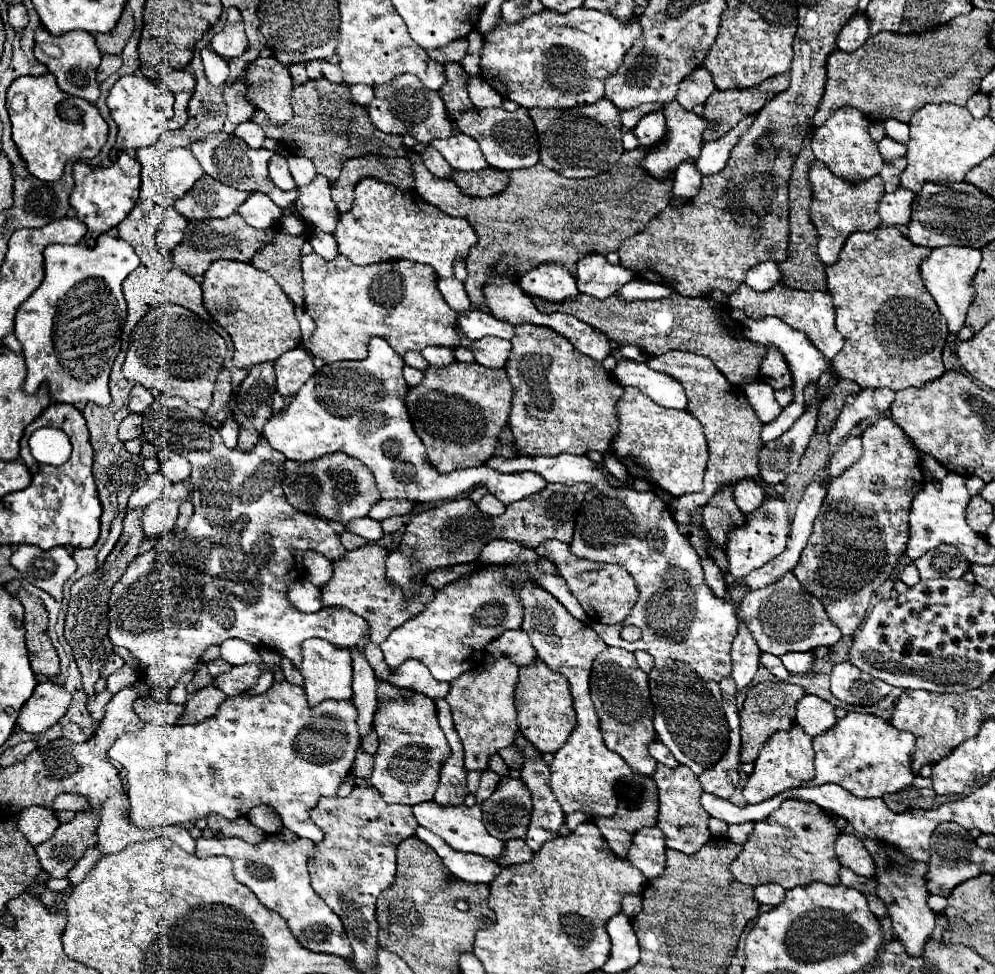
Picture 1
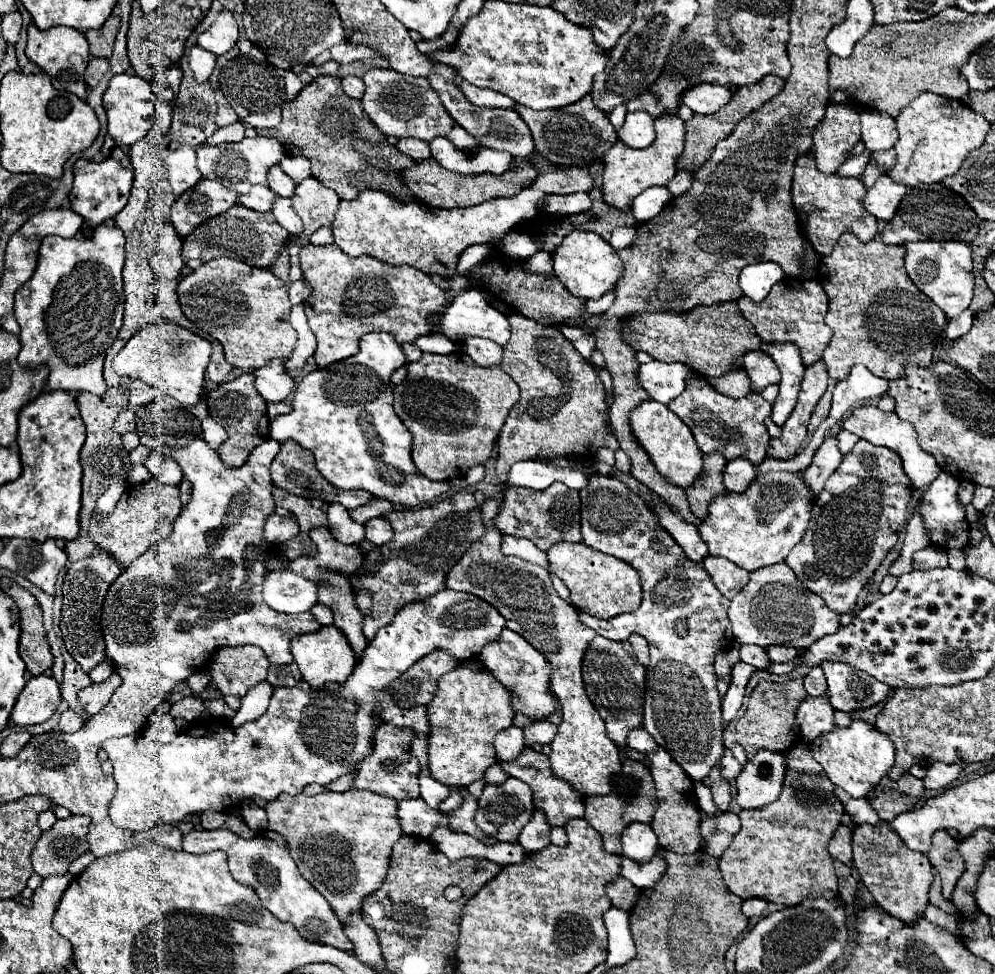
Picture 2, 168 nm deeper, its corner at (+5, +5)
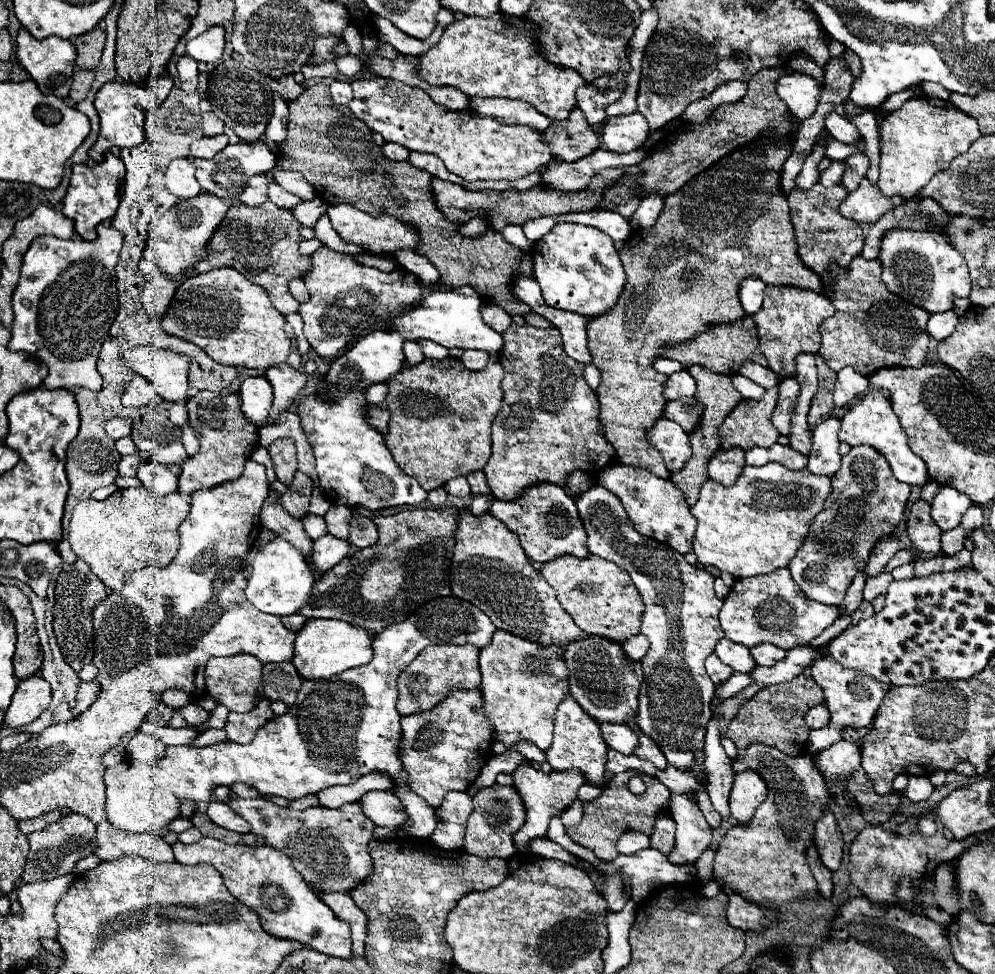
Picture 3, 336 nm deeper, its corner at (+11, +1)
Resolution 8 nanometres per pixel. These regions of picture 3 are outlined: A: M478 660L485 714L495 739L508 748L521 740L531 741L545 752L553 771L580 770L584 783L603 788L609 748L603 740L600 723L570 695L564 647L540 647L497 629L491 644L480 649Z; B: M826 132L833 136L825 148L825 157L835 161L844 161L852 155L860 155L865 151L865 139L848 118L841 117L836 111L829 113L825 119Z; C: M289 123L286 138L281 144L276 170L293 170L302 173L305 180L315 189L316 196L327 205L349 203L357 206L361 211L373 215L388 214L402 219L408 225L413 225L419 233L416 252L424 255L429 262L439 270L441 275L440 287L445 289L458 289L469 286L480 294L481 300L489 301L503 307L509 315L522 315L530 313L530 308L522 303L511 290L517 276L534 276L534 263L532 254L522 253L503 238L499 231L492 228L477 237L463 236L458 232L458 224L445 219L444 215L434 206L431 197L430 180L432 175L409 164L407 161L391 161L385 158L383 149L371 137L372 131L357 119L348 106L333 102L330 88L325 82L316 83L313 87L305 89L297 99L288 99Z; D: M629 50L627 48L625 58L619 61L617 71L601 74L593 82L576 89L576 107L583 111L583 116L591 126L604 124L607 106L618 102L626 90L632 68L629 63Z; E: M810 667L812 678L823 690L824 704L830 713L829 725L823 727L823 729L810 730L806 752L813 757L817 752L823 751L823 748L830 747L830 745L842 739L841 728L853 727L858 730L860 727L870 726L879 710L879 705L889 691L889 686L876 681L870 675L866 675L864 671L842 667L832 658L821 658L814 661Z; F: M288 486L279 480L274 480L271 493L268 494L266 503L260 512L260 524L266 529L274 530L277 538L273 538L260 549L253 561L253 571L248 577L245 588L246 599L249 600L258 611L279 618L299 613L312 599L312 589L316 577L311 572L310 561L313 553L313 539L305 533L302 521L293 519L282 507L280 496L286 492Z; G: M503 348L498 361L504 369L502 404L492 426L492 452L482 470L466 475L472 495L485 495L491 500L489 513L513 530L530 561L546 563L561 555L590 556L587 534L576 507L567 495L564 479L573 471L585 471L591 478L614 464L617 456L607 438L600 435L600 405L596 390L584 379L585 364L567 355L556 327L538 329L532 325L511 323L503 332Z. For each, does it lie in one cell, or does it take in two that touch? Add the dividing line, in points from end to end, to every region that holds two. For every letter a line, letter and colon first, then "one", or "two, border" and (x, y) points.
A: two, border (568, 692), (558, 703), (554, 712), (552, 737), (545, 751)
B: two, border (860, 136), (850, 142), (842, 142), (833, 138)
C: one
D: one
E: one
F: two, border (277, 536), (295, 547), (309, 564)
G: two, border (482, 469), (492, 494), (503, 500), (514, 498), (528, 486), (542, 481), (563, 488)

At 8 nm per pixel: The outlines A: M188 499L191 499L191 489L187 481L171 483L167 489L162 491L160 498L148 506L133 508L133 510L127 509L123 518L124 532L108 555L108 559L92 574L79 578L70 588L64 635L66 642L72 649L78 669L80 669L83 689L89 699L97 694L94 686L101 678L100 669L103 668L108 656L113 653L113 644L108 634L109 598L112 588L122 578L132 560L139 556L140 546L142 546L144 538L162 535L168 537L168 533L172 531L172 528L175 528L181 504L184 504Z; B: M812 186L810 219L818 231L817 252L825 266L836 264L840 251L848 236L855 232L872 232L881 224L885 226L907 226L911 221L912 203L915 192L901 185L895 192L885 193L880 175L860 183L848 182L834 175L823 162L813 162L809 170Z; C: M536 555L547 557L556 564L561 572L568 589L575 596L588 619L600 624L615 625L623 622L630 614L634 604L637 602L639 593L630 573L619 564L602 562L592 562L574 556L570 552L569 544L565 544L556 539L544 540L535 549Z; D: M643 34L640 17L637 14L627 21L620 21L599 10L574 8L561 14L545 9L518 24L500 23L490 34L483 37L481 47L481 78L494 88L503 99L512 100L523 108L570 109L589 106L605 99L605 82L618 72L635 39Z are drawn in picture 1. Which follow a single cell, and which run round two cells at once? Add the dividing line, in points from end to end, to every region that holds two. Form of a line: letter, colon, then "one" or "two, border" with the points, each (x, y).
A: two, border (145, 507), (140, 515), (140, 527), (146, 536)
B: two, border (884, 192), (876, 208), (882, 223)
C: one
D: one

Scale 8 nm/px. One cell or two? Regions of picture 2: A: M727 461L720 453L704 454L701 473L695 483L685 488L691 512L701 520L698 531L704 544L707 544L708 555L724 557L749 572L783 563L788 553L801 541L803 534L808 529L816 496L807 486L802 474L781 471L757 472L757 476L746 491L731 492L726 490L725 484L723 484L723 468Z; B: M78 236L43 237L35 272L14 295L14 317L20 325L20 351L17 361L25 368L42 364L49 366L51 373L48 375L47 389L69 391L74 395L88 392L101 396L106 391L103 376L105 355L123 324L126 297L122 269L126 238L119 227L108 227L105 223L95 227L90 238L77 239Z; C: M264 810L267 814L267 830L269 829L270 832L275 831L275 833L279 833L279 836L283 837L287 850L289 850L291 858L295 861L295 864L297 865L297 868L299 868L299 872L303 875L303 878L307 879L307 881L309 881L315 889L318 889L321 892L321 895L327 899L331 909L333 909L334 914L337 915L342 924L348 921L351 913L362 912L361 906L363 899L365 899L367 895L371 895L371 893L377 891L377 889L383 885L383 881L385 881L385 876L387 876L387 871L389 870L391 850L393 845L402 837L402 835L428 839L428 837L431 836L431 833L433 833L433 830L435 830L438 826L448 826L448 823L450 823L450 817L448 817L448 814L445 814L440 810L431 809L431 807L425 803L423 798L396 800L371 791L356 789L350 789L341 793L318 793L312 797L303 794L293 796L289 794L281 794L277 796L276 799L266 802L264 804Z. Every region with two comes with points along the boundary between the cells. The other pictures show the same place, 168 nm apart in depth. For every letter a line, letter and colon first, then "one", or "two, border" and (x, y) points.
A: two, border (726, 490), (708, 503), (707, 512), (702, 520)
B: one
C: two, border (396, 800), (395, 816), (398, 819), (399, 828), (403, 834)

